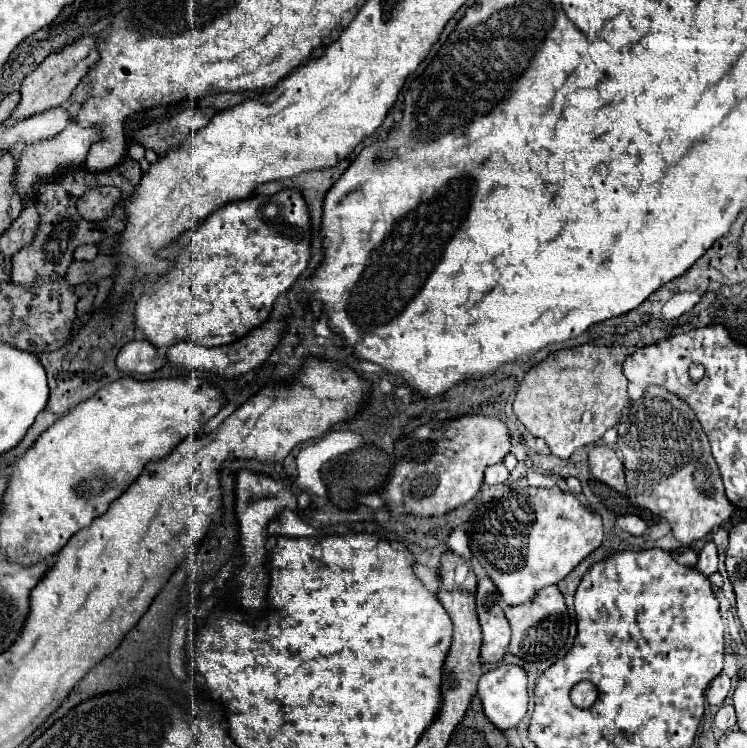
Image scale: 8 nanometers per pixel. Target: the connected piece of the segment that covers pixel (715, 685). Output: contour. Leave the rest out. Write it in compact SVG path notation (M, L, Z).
M719 674L711 684L709 684L709 692L707 692L707 702L711 706L721 706L727 698L731 690L731 682L729 682L729 676L727 674Z

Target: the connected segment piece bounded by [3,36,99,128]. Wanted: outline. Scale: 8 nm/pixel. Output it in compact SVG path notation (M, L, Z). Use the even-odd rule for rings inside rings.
M87 36L87 38L77 40L71 46L65 46L63 50L47 56L37 70L33 70L31 74L27 74L25 80L23 80L23 84L21 84L21 102L17 104L17 108L13 110L13 114L9 116L9 120L3 122L3 126L11 128L17 122L21 122L21 120L25 120L25 118L29 118L33 114L39 114L39 112L45 112L45 110L49 110L53 106L65 104L69 100L71 92L75 90L75 86L79 84L79 80L99 60L99 52L97 52L95 40L97 40L95 36Z

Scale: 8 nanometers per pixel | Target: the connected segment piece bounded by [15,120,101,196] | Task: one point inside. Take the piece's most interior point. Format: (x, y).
(44, 159)

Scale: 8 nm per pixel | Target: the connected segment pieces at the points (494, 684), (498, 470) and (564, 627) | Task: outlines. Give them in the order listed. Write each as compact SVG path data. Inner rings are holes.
M499 664L479 678L479 698L491 724L505 732L515 728L527 712L527 674L521 666Z
M499 462L499 464L493 464L485 470L483 482L489 484L489 486L495 486L495 484L503 484L507 480L507 476L509 476L509 470L505 468L503 462Z
M557 586L543 588L539 596L529 600L529 604L519 604L519 606L507 606L505 616L511 624L511 644L509 652L519 656L521 660L527 662L539 662L555 656L565 640L567 640L567 630L569 630L569 612L563 602L563 594L559 592Z

